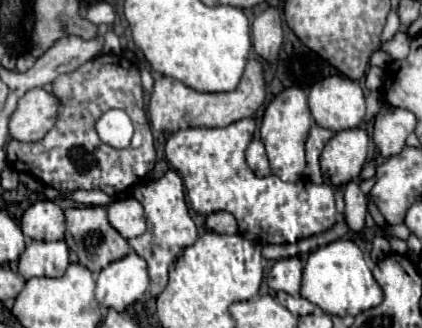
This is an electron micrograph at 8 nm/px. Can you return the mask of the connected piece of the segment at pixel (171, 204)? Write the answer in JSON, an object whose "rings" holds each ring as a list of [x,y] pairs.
{"rings":[[[167,171],[163,177],[151,181],[151,183],[141,183],[133,187],[133,197],[143,203],[145,215],[147,215],[147,233],[143,237],[131,239],[131,247],[149,263],[149,277],[151,277],[151,293],[157,297],[167,281],[169,281],[169,267],[175,263],[175,259],[181,255],[181,251],[189,245],[195,243],[197,239],[197,227],[193,219],[189,217],[189,209],[185,205],[185,193],[183,193],[183,181],[175,171]]]}

